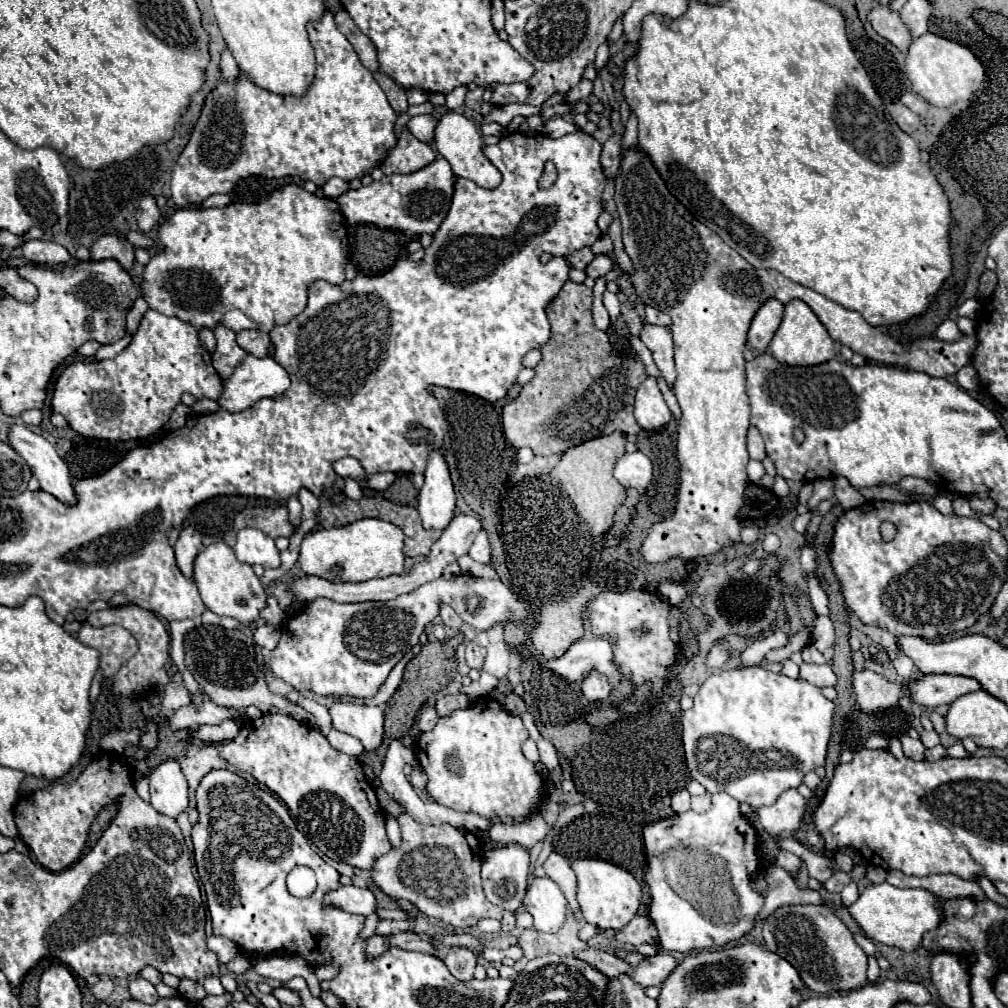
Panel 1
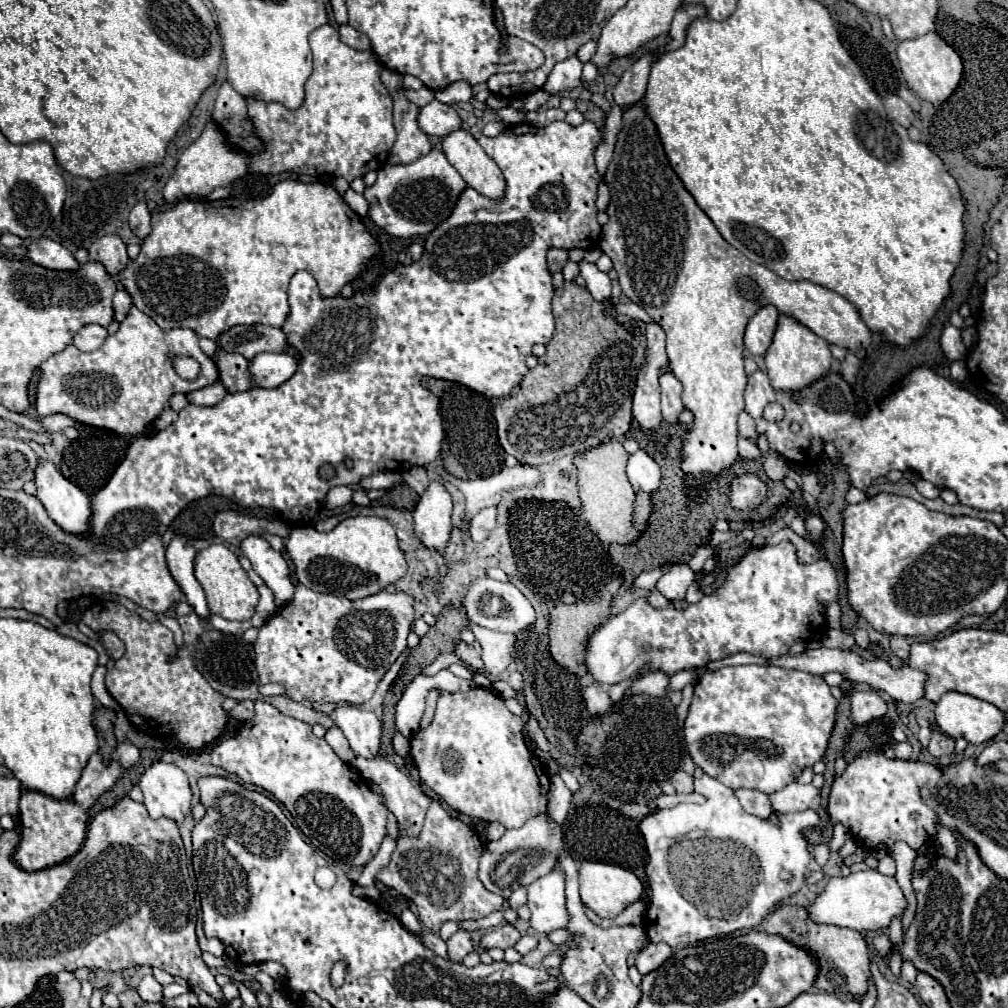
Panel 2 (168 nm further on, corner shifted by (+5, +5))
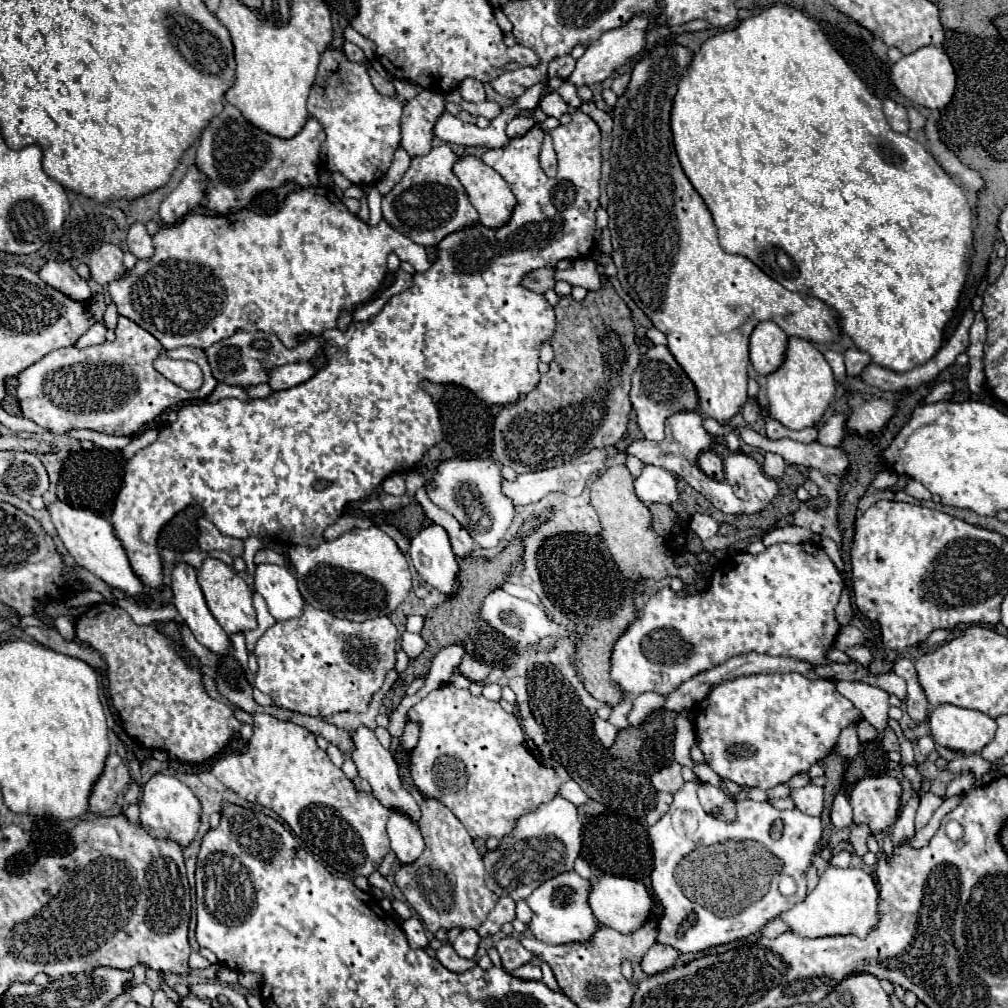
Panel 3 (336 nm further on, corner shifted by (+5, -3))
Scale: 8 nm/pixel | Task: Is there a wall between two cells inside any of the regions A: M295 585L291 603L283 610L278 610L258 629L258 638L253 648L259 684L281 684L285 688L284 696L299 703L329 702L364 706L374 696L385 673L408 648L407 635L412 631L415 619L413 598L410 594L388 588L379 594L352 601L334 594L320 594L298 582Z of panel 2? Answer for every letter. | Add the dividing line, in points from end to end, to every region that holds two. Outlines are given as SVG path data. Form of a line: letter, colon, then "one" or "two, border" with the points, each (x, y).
A: one

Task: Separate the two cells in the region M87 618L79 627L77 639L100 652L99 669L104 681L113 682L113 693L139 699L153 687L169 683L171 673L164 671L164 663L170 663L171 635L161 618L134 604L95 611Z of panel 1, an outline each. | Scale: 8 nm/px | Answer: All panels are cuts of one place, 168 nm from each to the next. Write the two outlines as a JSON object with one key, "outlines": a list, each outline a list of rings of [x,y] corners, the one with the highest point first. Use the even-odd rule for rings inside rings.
{"outlines":[[[[128,604],[122,607],[109,607],[103,611],[95,611],[88,614],[87,622],[92,627],[105,627],[106,625],[120,625],[138,641],[138,652],[131,657],[123,667],[111,678],[113,682],[113,693],[126,697],[141,698],[143,694],[153,690],[158,685],[167,685],[171,678],[171,673],[164,671],[164,663],[170,663],[169,649],[171,635],[168,625],[158,618],[152,611],[147,611],[138,605]]],[[[81,623],[77,639],[100,652],[99,669],[104,681],[114,678],[134,654],[138,652],[138,641],[128,629],[120,625],[92,627],[90,623]]]]}

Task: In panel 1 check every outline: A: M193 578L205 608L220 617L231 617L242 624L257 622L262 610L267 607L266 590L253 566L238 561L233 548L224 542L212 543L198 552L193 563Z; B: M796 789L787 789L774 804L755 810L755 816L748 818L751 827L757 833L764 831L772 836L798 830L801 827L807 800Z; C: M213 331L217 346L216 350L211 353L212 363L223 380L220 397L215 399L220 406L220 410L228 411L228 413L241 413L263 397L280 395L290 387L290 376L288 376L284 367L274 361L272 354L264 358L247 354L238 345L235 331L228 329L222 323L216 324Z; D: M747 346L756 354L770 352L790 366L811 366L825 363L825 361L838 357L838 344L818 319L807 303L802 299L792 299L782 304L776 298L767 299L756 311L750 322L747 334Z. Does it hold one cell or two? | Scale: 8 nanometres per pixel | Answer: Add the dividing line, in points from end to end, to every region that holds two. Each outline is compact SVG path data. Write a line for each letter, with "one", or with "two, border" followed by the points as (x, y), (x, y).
A: one
B: one
C: two, border (246, 353), (243, 359), (223, 380)
D: two, border (784, 304), (782, 318), (769, 341), (768, 350)

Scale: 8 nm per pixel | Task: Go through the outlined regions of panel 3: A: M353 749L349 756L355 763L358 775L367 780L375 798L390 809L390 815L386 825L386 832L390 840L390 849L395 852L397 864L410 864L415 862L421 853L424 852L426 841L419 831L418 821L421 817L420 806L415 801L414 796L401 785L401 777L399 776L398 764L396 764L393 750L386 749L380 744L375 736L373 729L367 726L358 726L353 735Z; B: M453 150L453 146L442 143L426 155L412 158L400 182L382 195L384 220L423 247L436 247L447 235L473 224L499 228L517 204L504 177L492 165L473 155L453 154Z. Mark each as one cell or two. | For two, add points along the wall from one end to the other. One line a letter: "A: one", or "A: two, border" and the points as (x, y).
A: two, border (390, 809), (392, 807), (402, 809), (417, 821)
B: two, border (459, 154), (452, 165), (452, 171), (474, 207), (478, 215), (478, 222)

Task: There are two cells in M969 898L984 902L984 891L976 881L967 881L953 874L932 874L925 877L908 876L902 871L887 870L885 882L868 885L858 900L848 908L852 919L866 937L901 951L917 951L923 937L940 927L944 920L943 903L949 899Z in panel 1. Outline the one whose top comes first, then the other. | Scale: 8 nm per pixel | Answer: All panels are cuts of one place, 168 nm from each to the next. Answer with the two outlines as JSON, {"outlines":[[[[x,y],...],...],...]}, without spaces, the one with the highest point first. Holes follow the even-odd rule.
{"outlines":[[[[887,870],[885,882],[898,888],[921,888],[944,900],[969,898],[984,902],[984,891],[976,881],[967,881],[953,874],[932,874],[925,877],[908,876],[902,871]]],[[[888,882],[868,885],[858,900],[848,908],[852,919],[866,937],[901,951],[917,951],[923,946],[923,937],[940,927],[944,920],[945,900],[921,888],[898,888]]]]}

